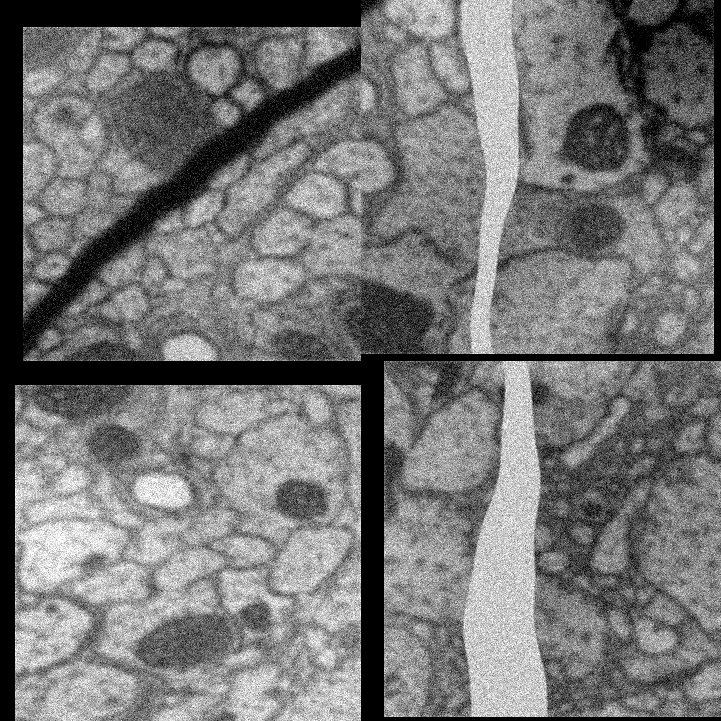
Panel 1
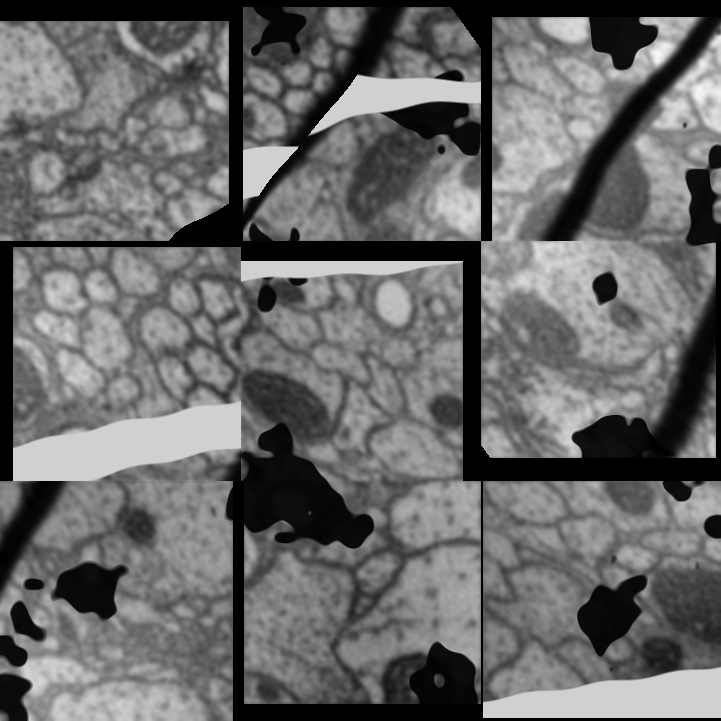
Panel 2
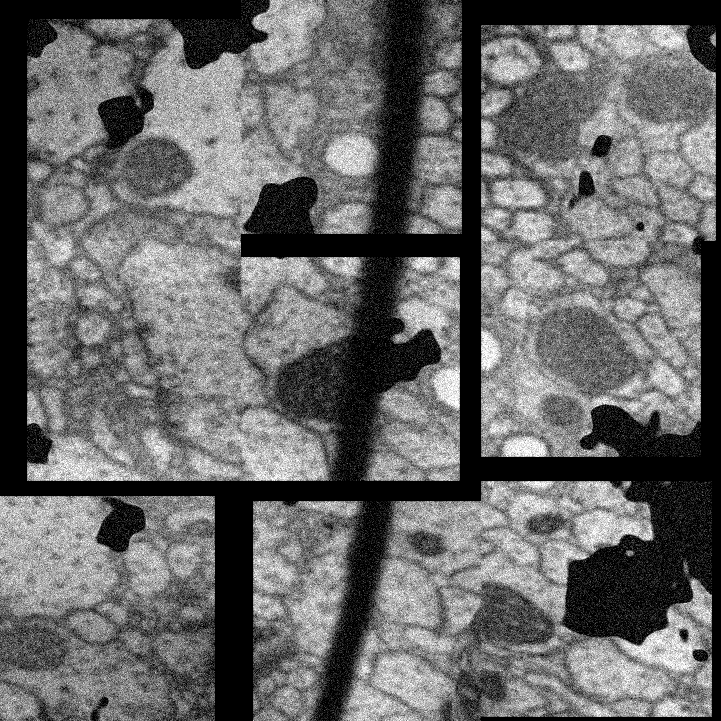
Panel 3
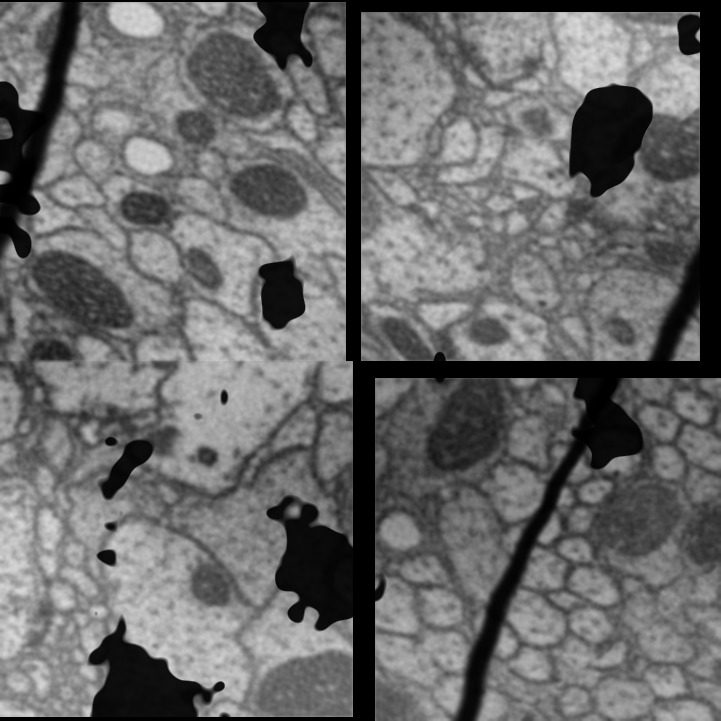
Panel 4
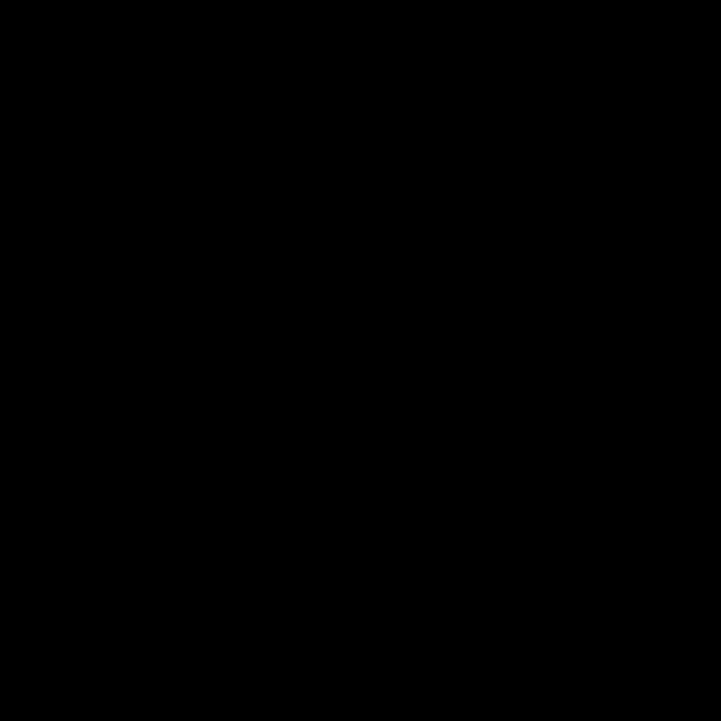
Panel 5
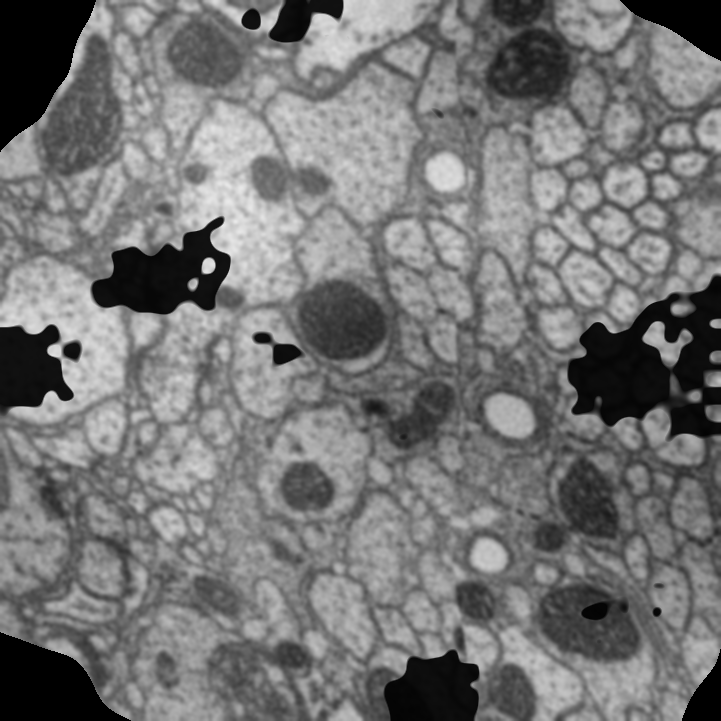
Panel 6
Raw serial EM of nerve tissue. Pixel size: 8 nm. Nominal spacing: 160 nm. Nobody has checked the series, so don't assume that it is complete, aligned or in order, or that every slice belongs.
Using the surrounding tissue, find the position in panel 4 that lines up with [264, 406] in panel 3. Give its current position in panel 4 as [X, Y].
[238, 710]

